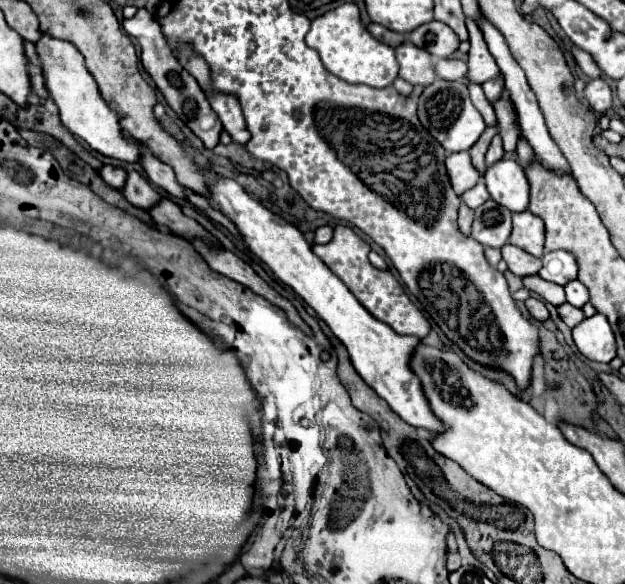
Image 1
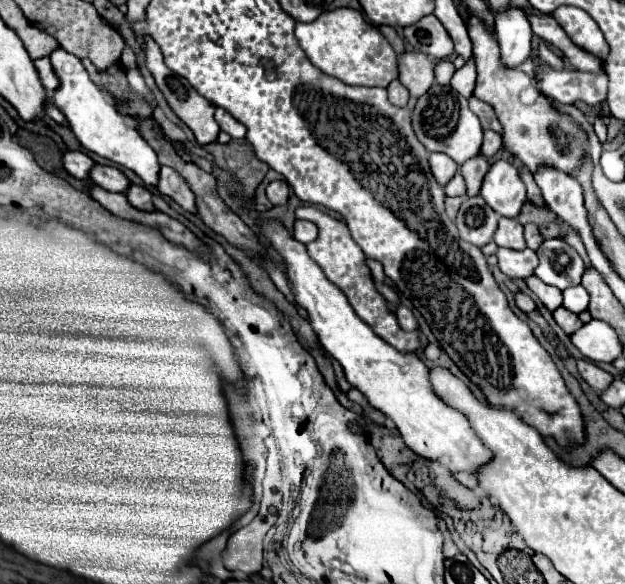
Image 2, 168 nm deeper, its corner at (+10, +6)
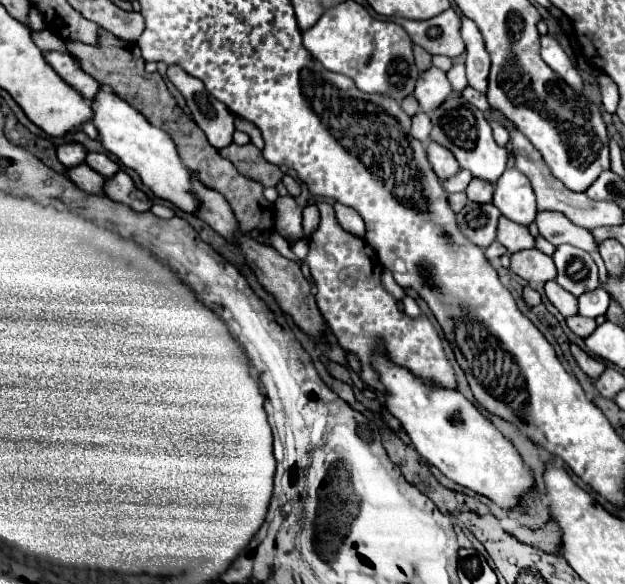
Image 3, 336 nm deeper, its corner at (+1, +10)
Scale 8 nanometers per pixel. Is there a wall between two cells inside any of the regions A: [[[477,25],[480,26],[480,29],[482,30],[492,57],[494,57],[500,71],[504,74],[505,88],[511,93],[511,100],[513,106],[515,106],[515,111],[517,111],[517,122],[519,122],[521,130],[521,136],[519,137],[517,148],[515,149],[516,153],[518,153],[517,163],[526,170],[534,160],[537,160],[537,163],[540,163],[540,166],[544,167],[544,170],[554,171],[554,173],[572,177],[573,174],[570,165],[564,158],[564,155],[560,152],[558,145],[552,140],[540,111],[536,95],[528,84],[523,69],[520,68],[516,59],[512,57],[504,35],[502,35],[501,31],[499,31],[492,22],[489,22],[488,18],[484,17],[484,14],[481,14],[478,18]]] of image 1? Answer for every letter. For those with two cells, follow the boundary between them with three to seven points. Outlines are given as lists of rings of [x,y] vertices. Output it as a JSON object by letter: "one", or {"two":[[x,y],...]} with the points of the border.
{"A":{"two":[[522,135],[531,147],[535,159]]}}

